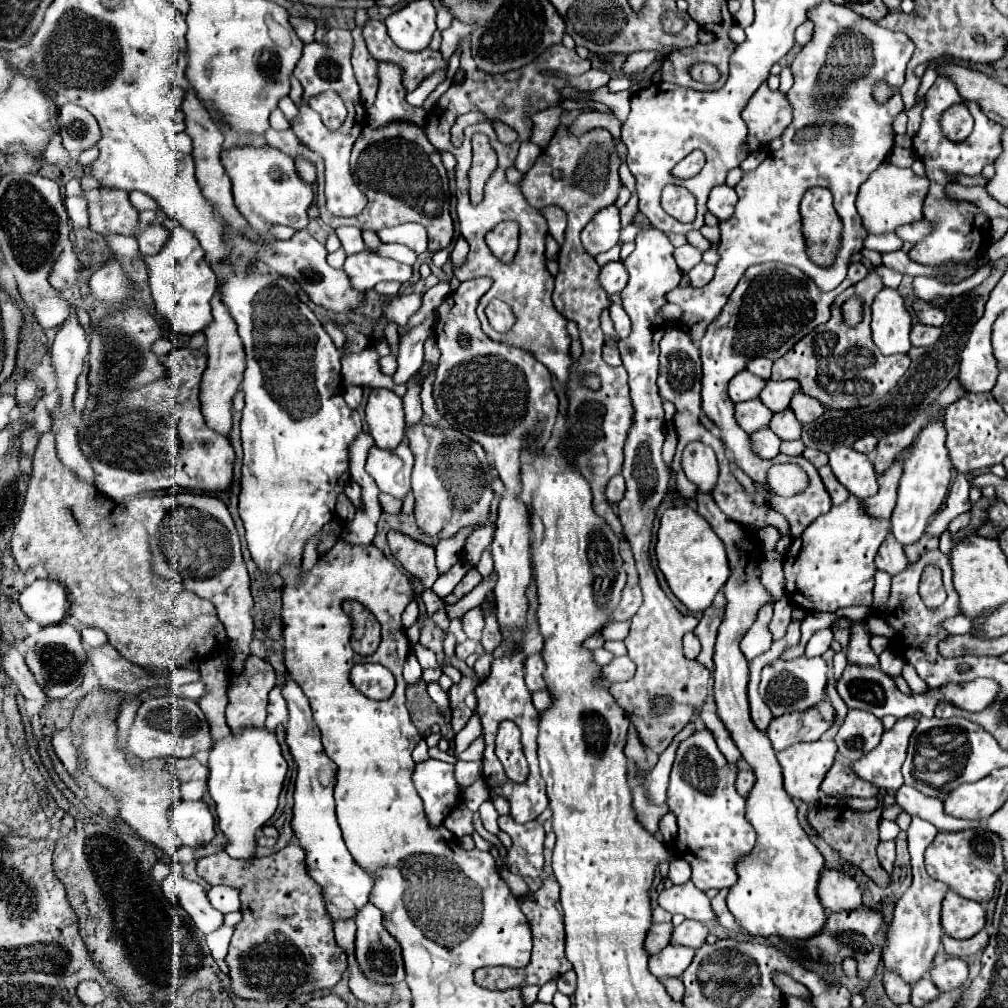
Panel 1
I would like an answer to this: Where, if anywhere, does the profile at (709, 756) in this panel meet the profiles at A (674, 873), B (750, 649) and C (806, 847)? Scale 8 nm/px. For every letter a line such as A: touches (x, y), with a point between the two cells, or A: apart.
A: touches (689, 866)
B: apart
C: touches (751, 848)

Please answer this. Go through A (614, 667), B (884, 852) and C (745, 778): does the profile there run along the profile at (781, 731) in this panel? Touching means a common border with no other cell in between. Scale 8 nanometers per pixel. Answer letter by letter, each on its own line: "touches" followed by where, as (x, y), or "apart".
A: apart
B: apart
C: apart

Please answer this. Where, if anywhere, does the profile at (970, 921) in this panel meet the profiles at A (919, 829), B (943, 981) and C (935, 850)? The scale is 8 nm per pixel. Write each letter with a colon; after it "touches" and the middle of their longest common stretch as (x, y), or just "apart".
A: touches (940, 913)
B: apart
C: touches (966, 897)

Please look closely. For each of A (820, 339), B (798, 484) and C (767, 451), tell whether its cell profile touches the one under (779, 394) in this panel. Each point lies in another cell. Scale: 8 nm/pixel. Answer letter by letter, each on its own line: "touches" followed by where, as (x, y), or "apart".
A: touches (787, 379)
B: apart
C: apart

